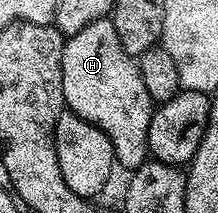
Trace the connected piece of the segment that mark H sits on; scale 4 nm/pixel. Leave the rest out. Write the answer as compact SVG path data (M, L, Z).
M103 18L92 22L88 26L84 26L84 30L80 30L75 36L69 37L62 45L62 93L66 99L66 108L76 113L80 118L84 118L88 122L92 122L102 133L108 138L108 142L112 142L112 150L114 151L114 159L119 165L122 164L126 170L139 168L140 165L146 163L148 153L148 122L150 121L150 113L152 111L152 101L148 90L144 90L144 78L140 78L140 70L136 63L135 57L128 55L124 50L124 46L120 46L120 38L116 38L116 26L113 19Z

